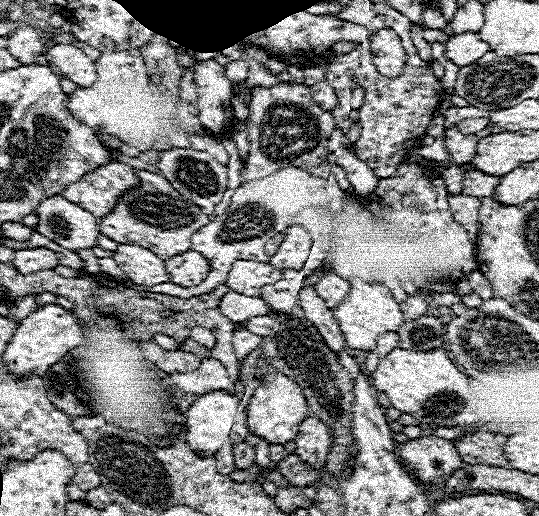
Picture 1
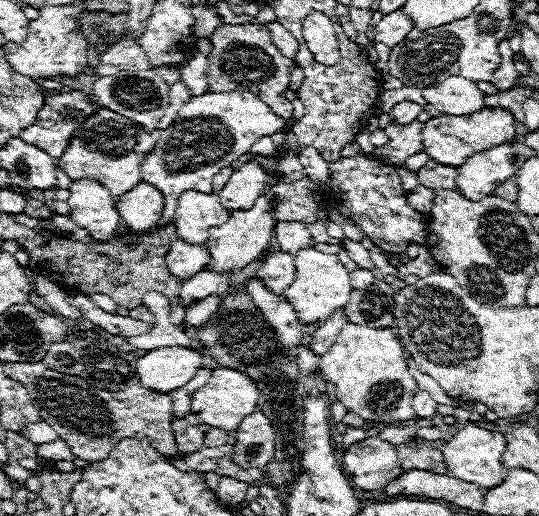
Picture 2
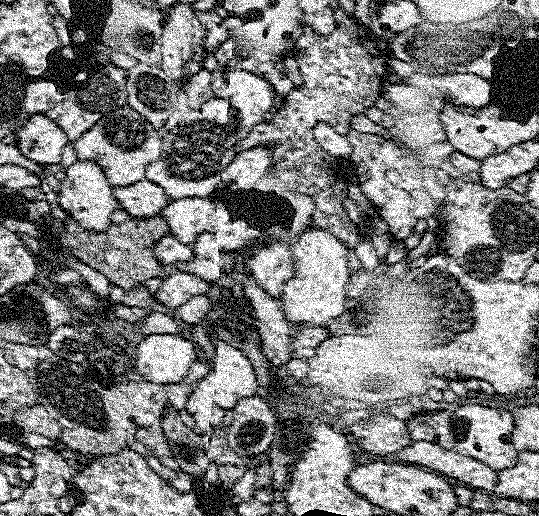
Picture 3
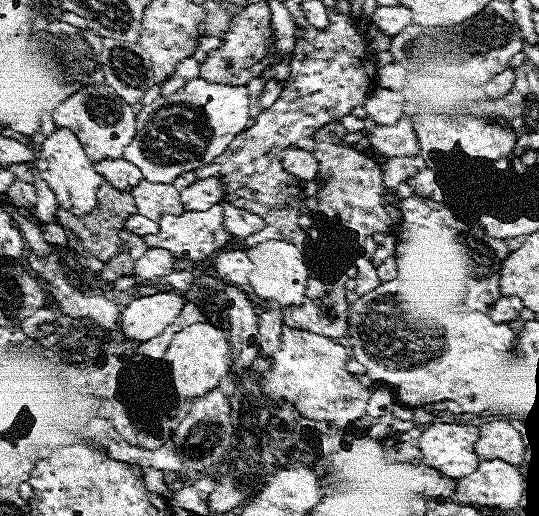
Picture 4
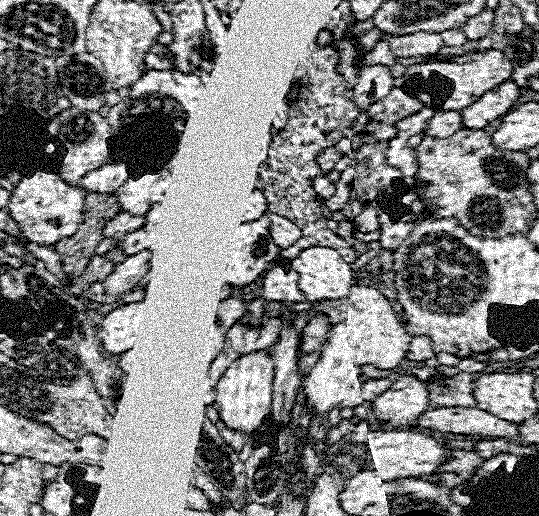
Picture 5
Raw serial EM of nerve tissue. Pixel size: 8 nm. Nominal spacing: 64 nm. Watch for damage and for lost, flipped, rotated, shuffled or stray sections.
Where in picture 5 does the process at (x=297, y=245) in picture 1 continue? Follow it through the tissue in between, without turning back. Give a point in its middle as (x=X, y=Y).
(x=254, y=205)

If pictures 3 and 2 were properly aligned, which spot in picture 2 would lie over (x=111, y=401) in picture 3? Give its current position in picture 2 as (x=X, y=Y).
(x=111, y=406)

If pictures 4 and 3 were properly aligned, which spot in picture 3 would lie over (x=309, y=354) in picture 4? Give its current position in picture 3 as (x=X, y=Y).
(x=342, y=355)

